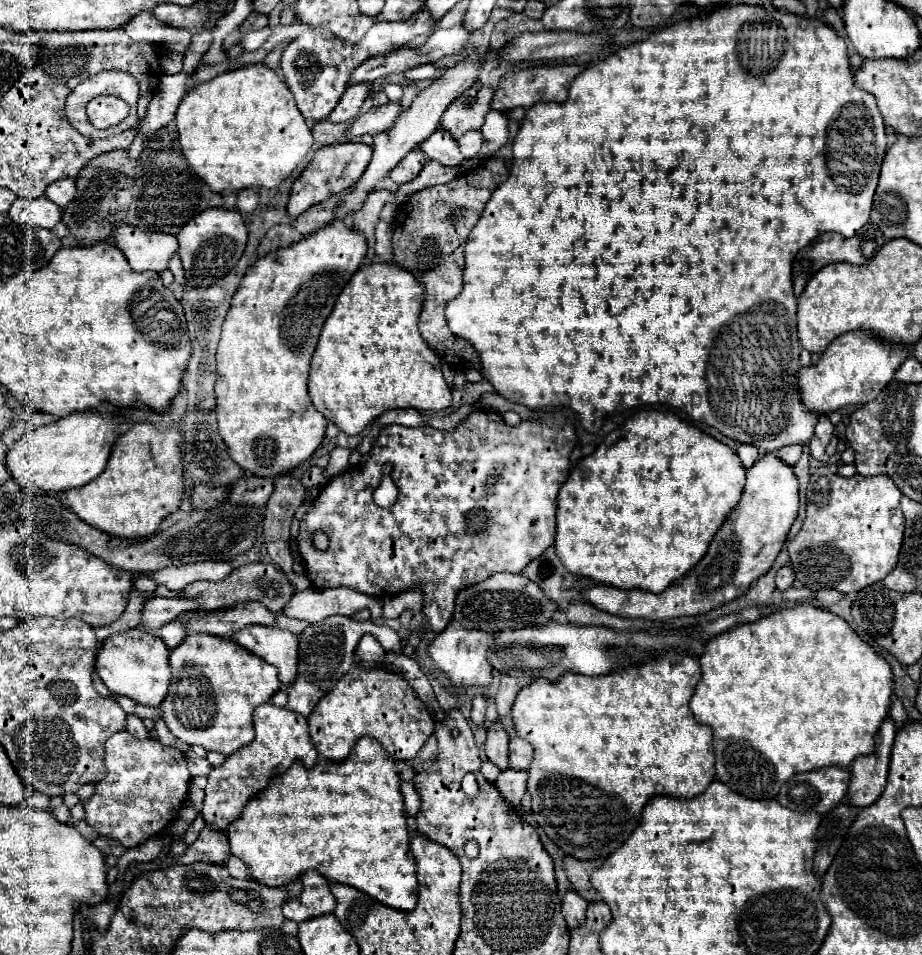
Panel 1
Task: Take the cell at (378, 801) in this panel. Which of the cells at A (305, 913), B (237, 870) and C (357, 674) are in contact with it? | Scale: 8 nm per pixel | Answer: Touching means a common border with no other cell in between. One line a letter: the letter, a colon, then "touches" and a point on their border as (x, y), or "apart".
A: touches (317, 871)
B: touches (243, 863)
C: touches (355, 744)

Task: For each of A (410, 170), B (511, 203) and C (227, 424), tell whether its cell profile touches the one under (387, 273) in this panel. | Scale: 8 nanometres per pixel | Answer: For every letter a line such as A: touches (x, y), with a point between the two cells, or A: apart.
A: apart
B: apart
C: touches (317, 344)

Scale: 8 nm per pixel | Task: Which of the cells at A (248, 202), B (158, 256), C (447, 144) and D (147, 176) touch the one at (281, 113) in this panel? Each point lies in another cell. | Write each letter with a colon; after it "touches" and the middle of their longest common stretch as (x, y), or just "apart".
A: touches (247, 188)
B: apart
C: apart
D: touches (197, 174)

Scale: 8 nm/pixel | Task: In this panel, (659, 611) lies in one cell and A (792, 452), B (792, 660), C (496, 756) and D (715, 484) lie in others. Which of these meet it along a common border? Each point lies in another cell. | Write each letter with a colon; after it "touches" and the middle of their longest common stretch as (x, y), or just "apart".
A: touches (783, 460)
B: apart
C: apart
D: touches (695, 564)

